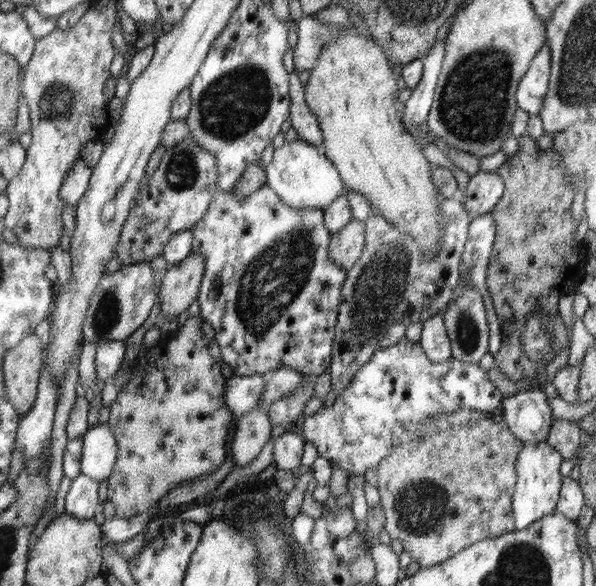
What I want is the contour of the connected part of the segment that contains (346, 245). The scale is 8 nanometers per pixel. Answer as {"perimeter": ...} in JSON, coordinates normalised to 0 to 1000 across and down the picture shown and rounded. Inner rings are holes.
{"perimeter":[[[587,375],[577,389],[560,396],[552,415],[554,444],[581,462],[611,435],[616,398],[612,379]]]}

